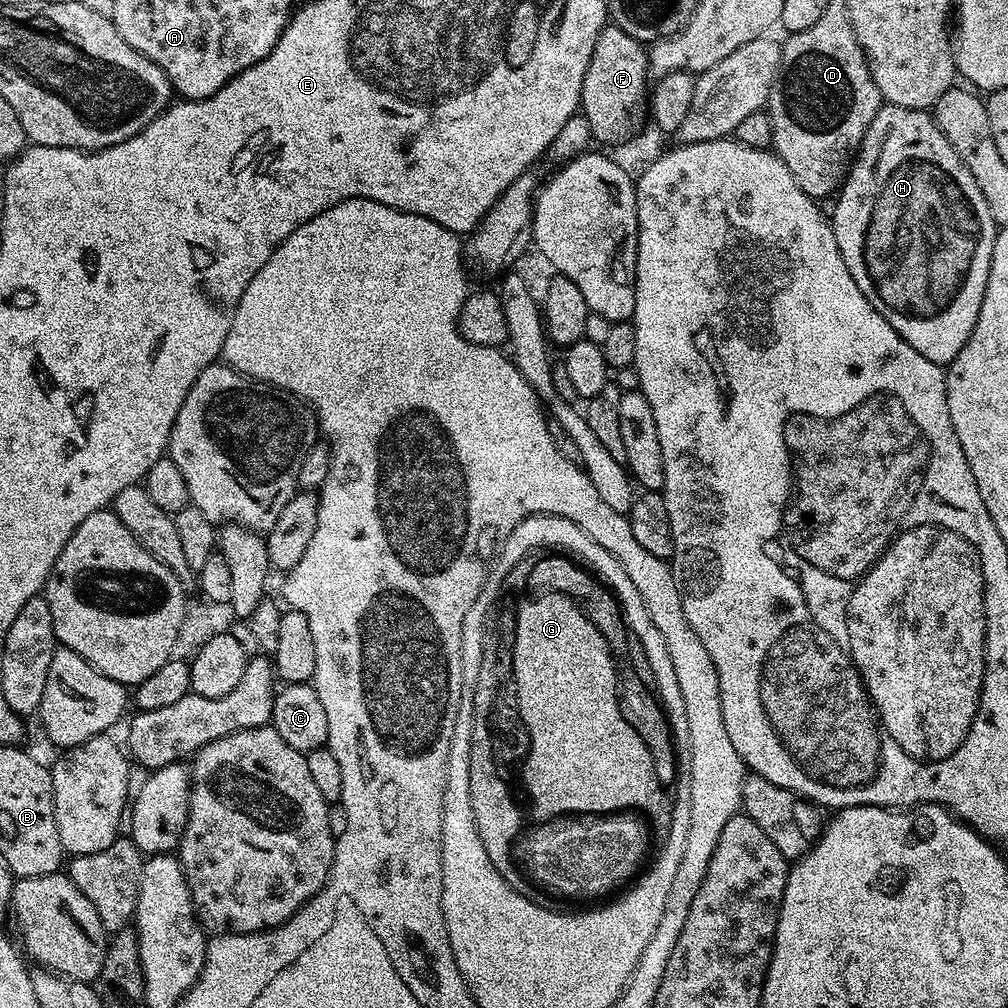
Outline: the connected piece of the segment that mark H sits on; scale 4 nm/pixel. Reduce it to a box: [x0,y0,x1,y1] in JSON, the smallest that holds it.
[830,103,998,366]

